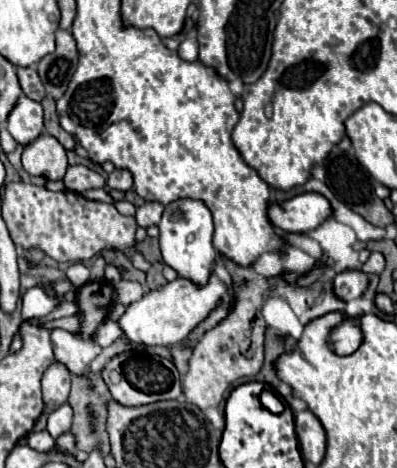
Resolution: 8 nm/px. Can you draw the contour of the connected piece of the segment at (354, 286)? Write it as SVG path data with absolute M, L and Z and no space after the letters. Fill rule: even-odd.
M351 270L351 272L341 272L335 276L333 280L333 294L343 300L343 302L349 302L353 298L359 298L363 292L365 292L365 286L367 286L367 278L365 274L359 270Z

